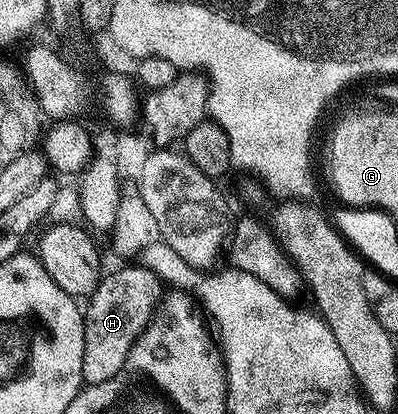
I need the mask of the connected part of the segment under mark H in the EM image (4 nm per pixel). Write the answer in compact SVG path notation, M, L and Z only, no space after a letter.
M148 266L121 268L118 272L102 275L97 289L84 305L85 341L83 342L83 370L81 379L86 385L107 382L125 364L137 339L146 332L149 323L145 316L154 319L149 308L158 311L163 300L163 282Z

